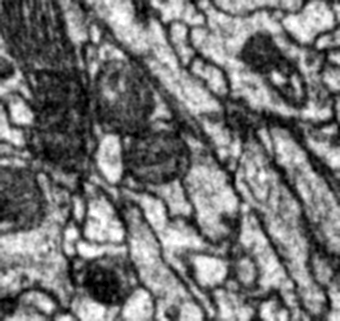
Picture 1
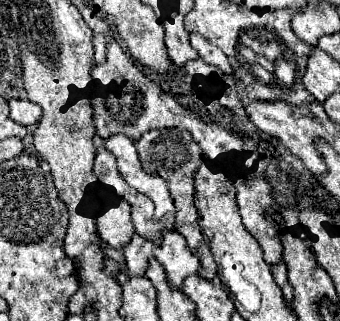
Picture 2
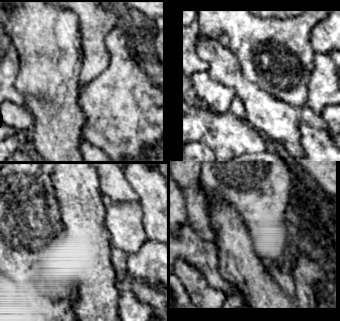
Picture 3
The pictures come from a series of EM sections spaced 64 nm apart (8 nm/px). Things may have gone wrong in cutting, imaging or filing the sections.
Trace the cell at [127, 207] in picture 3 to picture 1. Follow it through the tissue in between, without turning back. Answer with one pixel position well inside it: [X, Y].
[103, 224]

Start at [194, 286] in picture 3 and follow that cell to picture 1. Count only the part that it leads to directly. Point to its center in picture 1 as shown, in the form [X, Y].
[235, 315]

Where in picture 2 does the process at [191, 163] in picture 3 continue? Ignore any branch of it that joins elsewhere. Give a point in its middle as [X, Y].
[172, 154]

